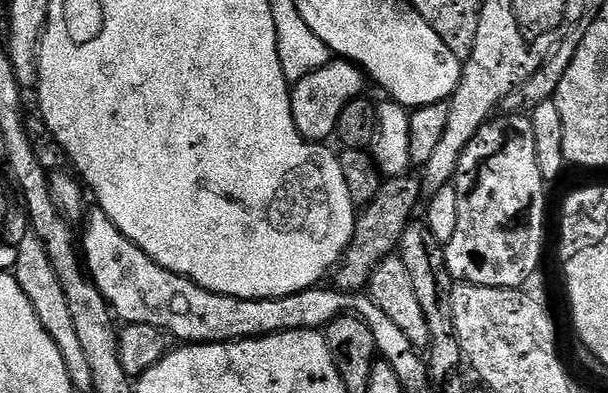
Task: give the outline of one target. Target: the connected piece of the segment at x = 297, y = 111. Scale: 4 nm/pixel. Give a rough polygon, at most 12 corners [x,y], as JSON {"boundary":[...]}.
{"boundary":[[334,58],[292,84],[295,129],[334,138],[339,113],[362,98],[367,76]]}

